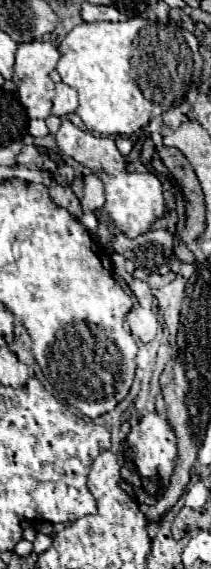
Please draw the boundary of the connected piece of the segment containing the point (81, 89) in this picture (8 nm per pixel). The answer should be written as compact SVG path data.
M130 18L126 22L82 22L60 44L60 60L56 72L62 82L78 92L78 110L86 128L100 134L134 134L154 116L168 112L184 100L184 82L176 72L176 26L158 24L154 18Z

